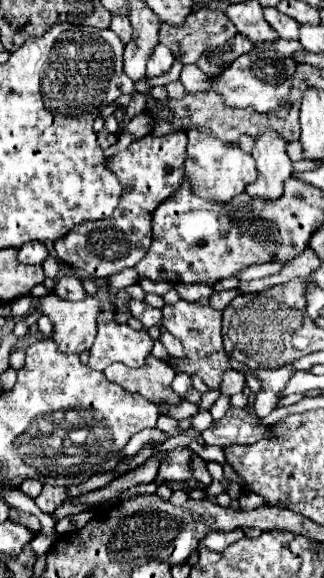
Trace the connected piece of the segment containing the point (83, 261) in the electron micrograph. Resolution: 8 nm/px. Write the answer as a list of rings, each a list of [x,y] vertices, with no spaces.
[[[174,132],[174,138],[170,138],[170,134],[166,136],[144,136],[136,142],[132,142],[126,150],[114,154],[112,158],[106,158],[106,168],[110,172],[116,172],[116,178],[122,186],[122,196],[120,202],[116,206],[116,210],[112,212],[110,218],[104,220],[86,220],[78,226],[74,226],[66,236],[58,238],[54,242],[56,254],[62,262],[70,264],[72,268],[80,268],[84,272],[88,272],[92,278],[108,278],[116,272],[122,272],[128,266],[136,266],[144,254],[150,248],[152,242],[152,214],[158,208],[158,204],[162,200],[166,200],[170,196],[172,190],[178,188],[182,174],[184,174],[184,160],[186,160],[186,132]]]

